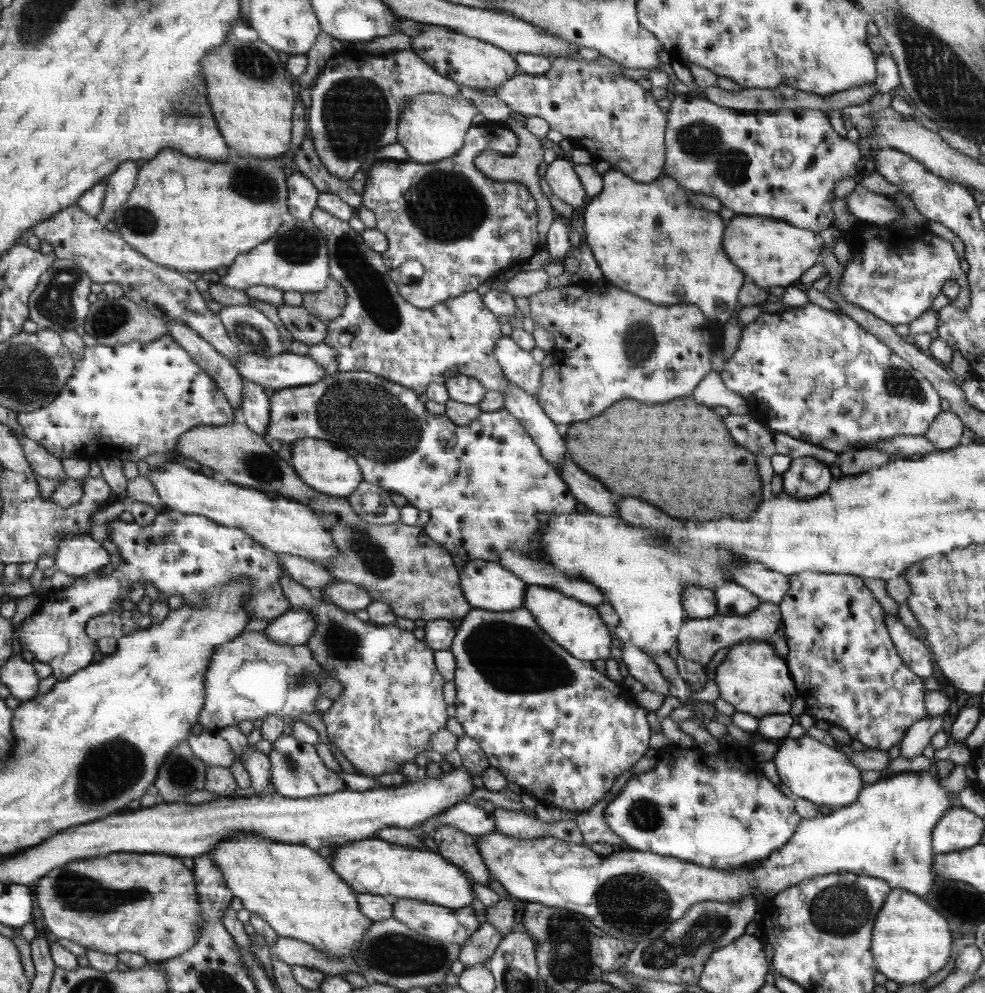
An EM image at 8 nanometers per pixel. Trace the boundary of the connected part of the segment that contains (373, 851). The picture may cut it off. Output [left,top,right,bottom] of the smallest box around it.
[332,837,474,911]

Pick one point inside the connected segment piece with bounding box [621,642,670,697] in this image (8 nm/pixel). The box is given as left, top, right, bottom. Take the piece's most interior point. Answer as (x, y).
(640, 666)

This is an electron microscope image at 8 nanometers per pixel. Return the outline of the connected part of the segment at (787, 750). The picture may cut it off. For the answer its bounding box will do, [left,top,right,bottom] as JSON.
[772,735,864,808]

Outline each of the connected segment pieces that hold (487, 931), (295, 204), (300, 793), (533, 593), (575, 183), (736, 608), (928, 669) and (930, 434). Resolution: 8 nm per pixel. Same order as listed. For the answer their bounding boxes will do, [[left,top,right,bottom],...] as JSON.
[[458,922,502,968],[287,170,321,222],[268,734,391,799],[524,585,612,662],[543,159,587,209],[714,581,760,615],[886,614,934,679],[924,411,964,451]]

